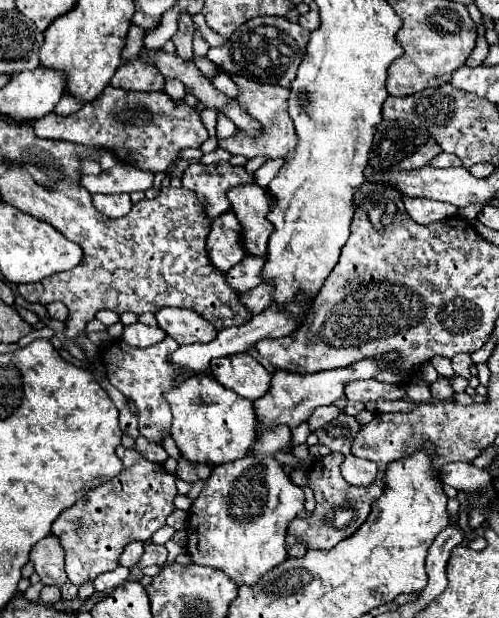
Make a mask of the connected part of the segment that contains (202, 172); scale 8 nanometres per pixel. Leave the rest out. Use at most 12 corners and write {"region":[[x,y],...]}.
{"region":[[195,162],[183,186],[211,218],[229,210],[227,190],[253,182],[243,166]]}

